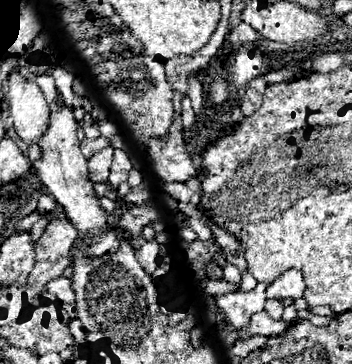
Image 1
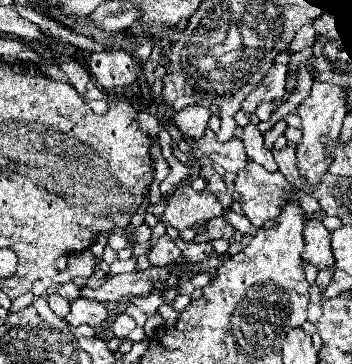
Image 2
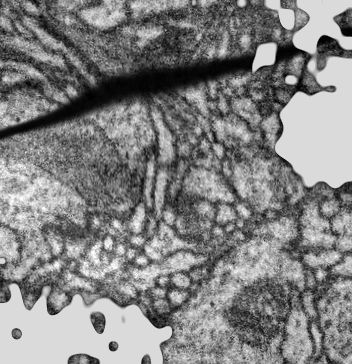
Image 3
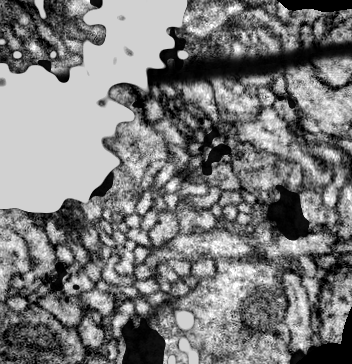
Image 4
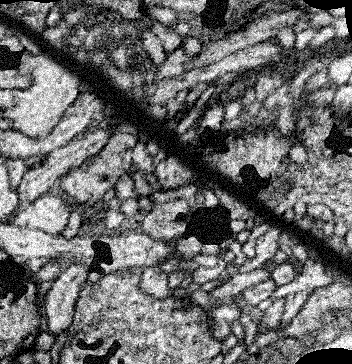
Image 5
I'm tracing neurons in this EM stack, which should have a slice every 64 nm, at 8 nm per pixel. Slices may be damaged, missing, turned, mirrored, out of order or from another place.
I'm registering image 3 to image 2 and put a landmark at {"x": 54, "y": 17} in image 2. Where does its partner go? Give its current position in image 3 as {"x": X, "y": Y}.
{"x": 59, "y": 40}

